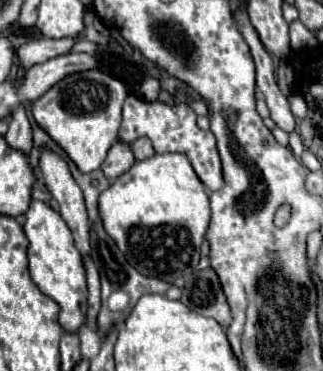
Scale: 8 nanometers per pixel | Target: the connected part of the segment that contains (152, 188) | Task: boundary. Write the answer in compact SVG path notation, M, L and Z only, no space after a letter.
M154 154L148 160L136 162L100 194L98 208L108 236L118 244L120 252L140 274L174 284L188 268L194 270L198 266L200 246L210 224L210 204L204 184L184 154Z

